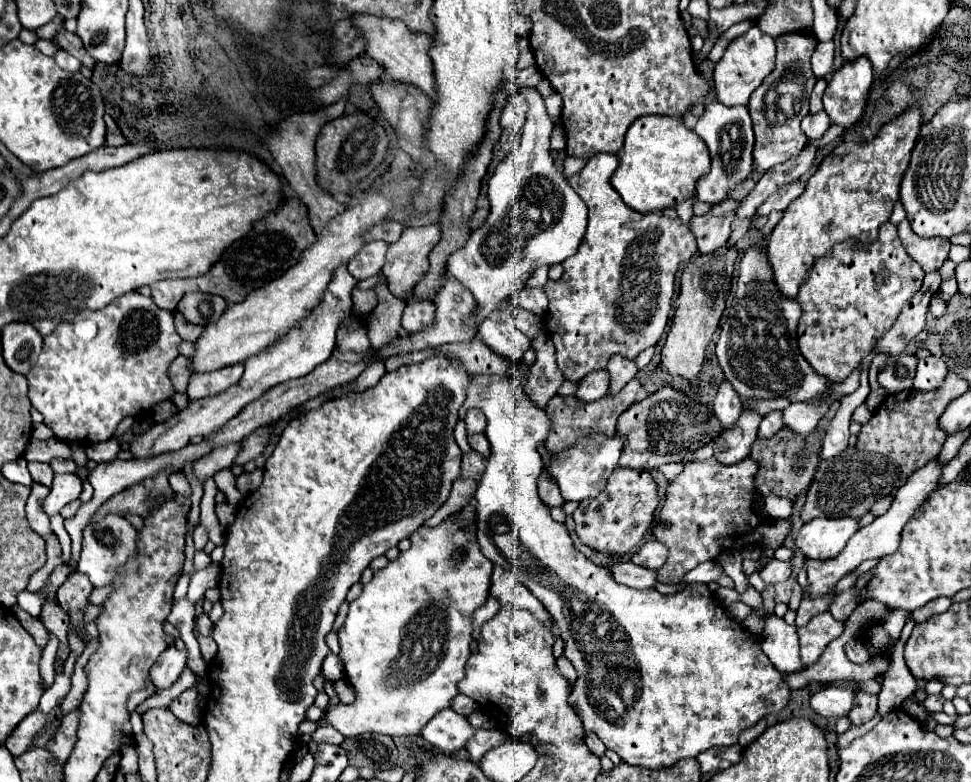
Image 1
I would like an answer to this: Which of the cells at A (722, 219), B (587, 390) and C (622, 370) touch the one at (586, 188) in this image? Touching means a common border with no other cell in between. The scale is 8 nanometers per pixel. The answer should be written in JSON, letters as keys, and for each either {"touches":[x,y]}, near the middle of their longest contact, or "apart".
{"A":{"touches":[694,239]},"B":{"touches":[590,372]},"C":{"touches":[620,355]}}

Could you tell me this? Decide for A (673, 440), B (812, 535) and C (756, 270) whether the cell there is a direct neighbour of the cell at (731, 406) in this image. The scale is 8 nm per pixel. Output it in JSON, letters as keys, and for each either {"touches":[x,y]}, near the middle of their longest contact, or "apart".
{"A":{"touches":[716,417]},"B":"apart","C":{"touches":[735,390]}}

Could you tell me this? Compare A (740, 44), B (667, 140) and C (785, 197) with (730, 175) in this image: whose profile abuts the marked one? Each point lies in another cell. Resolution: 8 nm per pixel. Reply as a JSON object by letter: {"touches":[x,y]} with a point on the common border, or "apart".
{"A":{"touches":[731,105]},"B":{"touches":[709,156]},"C":"apart"}

